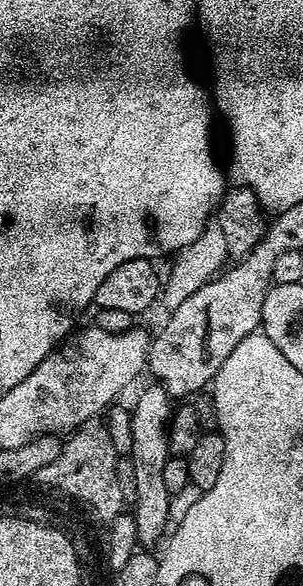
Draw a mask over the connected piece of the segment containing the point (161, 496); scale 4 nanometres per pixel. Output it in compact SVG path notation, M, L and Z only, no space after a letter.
M154 384L148 390L139 394L131 414L132 424L132 450L130 457L135 461L136 490L133 495L135 507L135 523L137 524L137 536L144 547L158 540L171 518L170 504L172 493L165 488L165 464L172 453L171 439L169 437L169 423L173 415L173 399L162 385Z

